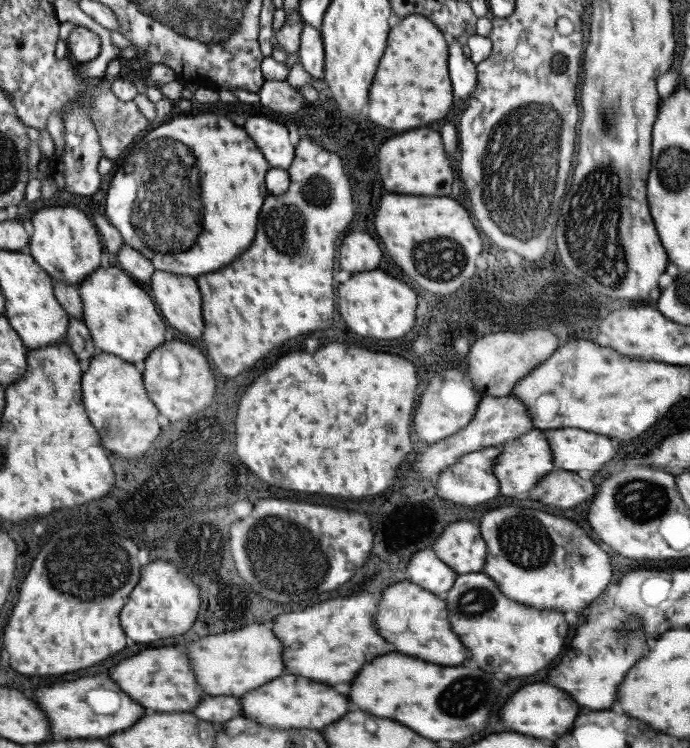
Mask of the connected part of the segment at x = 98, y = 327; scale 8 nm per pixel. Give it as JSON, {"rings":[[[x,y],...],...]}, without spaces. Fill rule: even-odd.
{"rings":[[[97,267],[77,284],[82,304],[82,323],[88,329],[94,347],[100,353],[111,354],[133,364],[147,358],[151,350],[165,342],[162,316],[149,291],[134,281],[120,267]]]}

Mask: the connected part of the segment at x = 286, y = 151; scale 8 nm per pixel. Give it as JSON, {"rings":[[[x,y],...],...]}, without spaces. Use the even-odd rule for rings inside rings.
{"rings":[[[251,115],[244,122],[242,129],[261,151],[269,168],[287,171],[294,157],[294,147],[289,142],[287,128],[261,115]]]}

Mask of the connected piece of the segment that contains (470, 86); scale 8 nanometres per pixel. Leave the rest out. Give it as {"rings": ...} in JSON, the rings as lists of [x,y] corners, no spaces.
{"rings":[[[454,37],[453,39],[448,38],[446,45],[449,54],[447,68],[449,68],[451,86],[453,86],[453,96],[457,100],[465,102],[469,98],[470,92],[475,88],[476,64],[471,62],[465,47],[459,45]]]}

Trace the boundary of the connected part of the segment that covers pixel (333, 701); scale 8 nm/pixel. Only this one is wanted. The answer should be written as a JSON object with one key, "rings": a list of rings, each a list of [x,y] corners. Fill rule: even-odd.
{"rings":[[[291,674],[275,678],[273,682],[258,686],[238,698],[241,716],[255,720],[261,726],[277,729],[323,728],[339,720],[349,710],[347,698],[333,692],[329,686],[317,684],[307,678],[291,676]]]}

